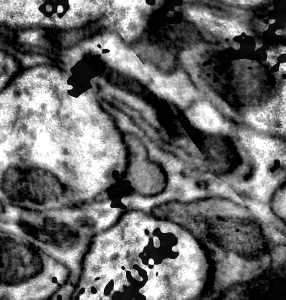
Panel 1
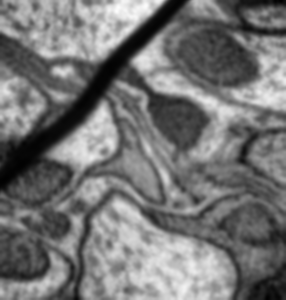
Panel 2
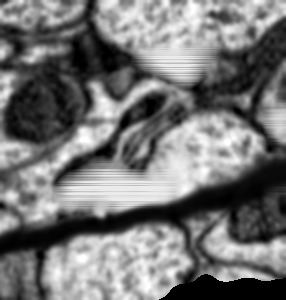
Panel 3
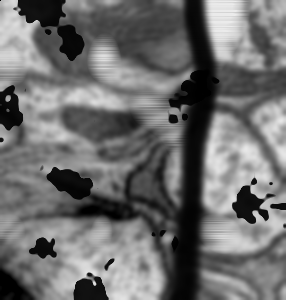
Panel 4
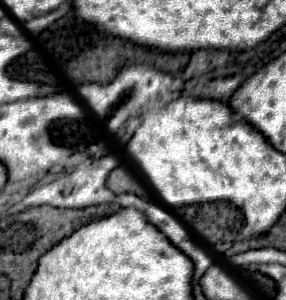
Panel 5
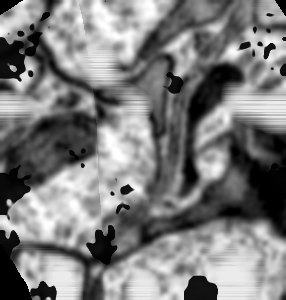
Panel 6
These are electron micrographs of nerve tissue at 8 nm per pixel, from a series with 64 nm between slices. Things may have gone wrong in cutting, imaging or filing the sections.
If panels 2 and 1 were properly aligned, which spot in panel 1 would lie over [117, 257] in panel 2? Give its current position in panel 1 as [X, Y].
[120, 261]

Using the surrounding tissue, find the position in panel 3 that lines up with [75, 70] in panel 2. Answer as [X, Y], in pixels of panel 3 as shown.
[216, 64]

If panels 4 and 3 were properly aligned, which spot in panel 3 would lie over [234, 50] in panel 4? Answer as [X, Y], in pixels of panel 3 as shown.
[216, 32]

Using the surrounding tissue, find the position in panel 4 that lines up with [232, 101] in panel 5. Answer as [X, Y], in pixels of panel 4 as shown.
[241, 115]

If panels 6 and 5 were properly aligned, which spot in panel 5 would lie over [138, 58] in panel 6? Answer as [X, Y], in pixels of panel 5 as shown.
[120, 206]

